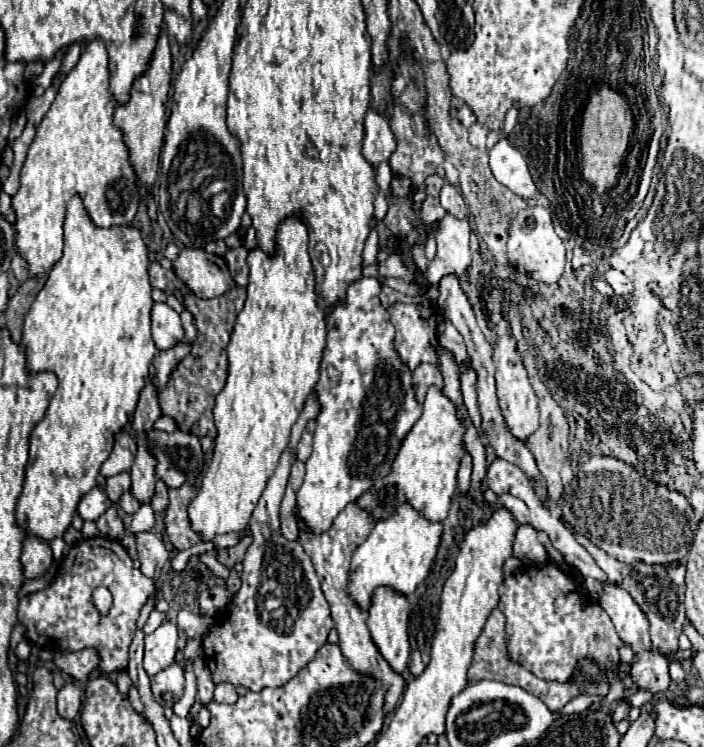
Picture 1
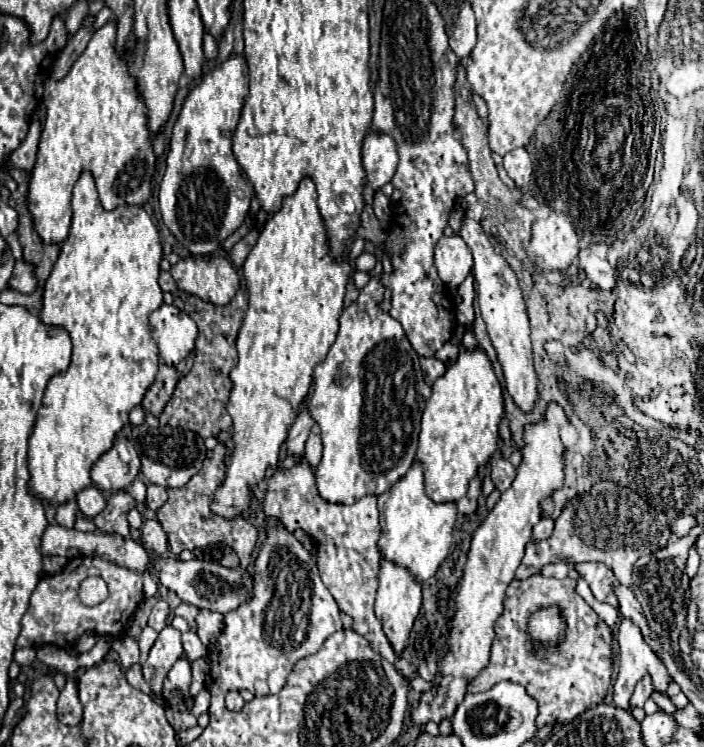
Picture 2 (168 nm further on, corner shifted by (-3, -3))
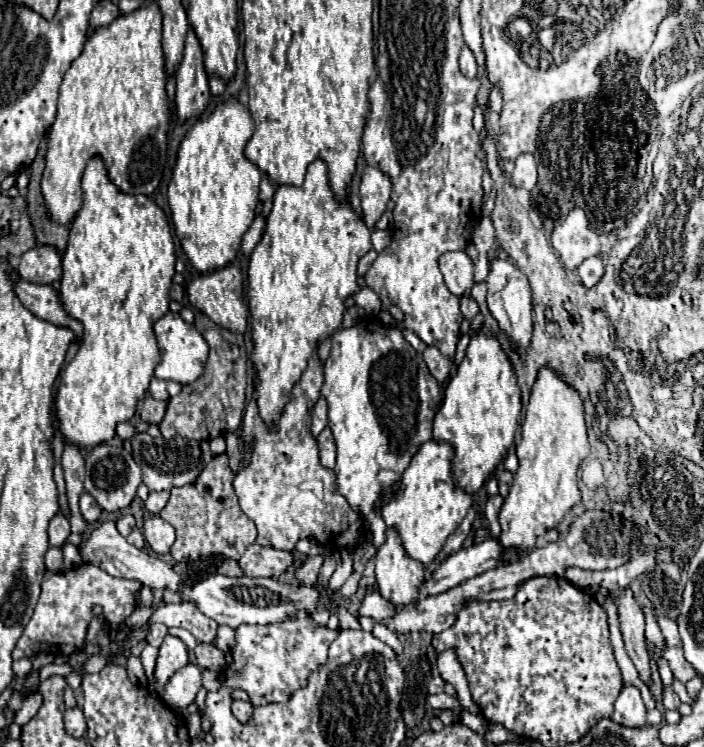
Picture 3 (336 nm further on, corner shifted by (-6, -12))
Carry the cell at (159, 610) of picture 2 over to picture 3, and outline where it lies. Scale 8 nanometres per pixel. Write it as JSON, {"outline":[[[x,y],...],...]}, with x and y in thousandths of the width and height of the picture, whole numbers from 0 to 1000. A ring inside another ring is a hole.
{"outline":[[[216,835],[213,843],[210,843],[210,851],[207,851],[207,859],[213,865],[222,865],[224,867],[230,862],[230,857],[233,857],[236,849],[239,849],[239,841],[233,835]]]}

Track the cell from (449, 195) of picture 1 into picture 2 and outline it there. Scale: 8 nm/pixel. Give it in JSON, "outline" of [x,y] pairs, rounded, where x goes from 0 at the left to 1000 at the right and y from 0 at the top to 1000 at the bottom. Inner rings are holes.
{"outline":[[[666,288],[658,290],[652,315],[661,320],[661,325],[666,328],[672,347],[675,347],[672,371],[678,376],[678,403],[680,403],[686,430],[692,432],[692,446],[697,451],[697,459],[706,470],[706,481],[714,494],[720,526],[729,531],[737,550],[754,553],[763,539],[763,499],[757,494],[757,478],[754,478],[751,427],[749,427],[740,387],[734,382],[734,371],[723,360],[717,347],[709,339],[703,339],[700,325],[686,312],[683,301],[675,293],[669,293]]]}

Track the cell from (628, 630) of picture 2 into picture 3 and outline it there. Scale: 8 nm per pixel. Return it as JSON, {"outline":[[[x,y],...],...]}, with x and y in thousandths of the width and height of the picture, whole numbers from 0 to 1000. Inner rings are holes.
{"outline":[[[886,918],[875,942],[869,964],[889,975],[915,975],[918,972],[918,945],[912,940],[909,924],[901,918]]]}

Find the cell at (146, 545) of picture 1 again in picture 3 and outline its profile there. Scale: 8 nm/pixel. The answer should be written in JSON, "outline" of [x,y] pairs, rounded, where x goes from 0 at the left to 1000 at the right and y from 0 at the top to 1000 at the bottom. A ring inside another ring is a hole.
{"outline":[[[213,691],[210,696],[205,696],[202,715],[222,742],[241,739],[241,731],[247,728],[247,707],[227,691]]]}

